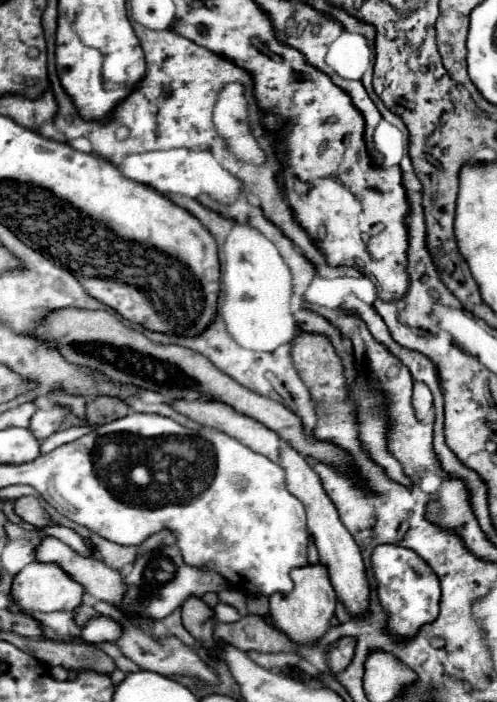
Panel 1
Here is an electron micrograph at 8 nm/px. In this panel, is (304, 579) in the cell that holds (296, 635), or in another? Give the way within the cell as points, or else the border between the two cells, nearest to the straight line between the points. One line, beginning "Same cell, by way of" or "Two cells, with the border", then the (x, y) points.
Same cell, by way of (309, 608)

